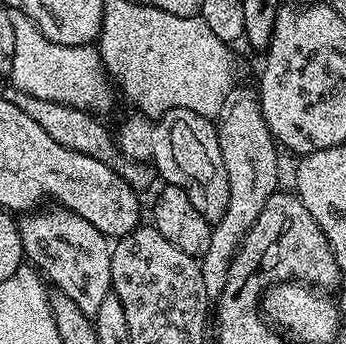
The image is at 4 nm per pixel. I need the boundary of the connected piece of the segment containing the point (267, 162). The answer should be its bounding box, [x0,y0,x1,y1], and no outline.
[200,88,280,300]

